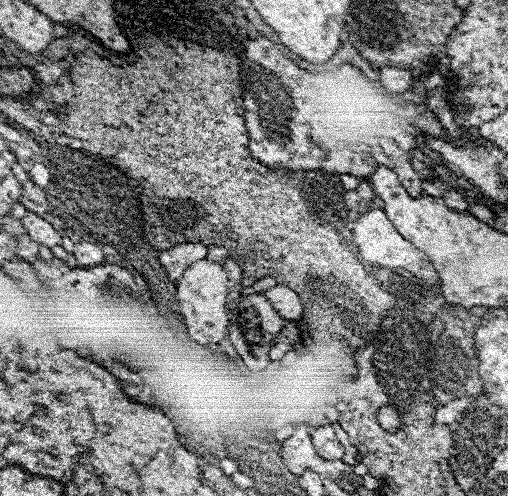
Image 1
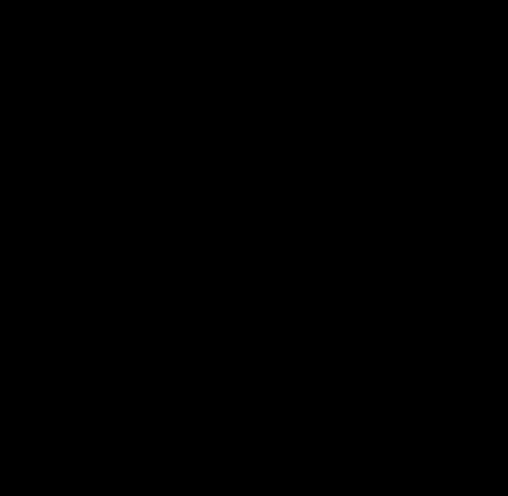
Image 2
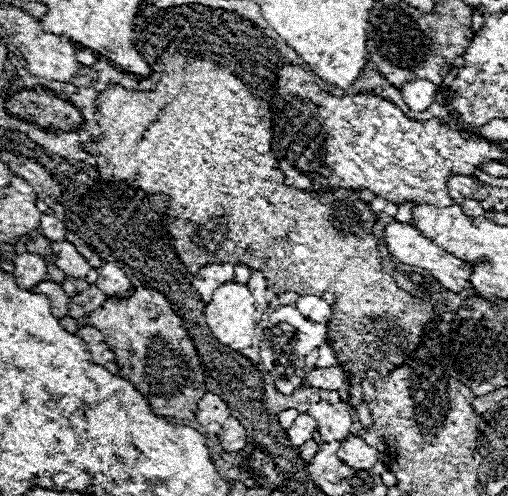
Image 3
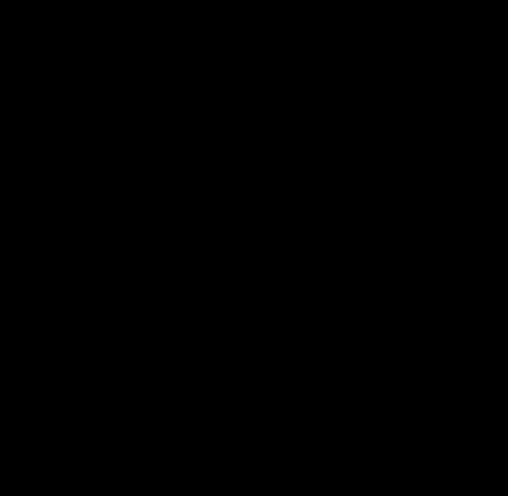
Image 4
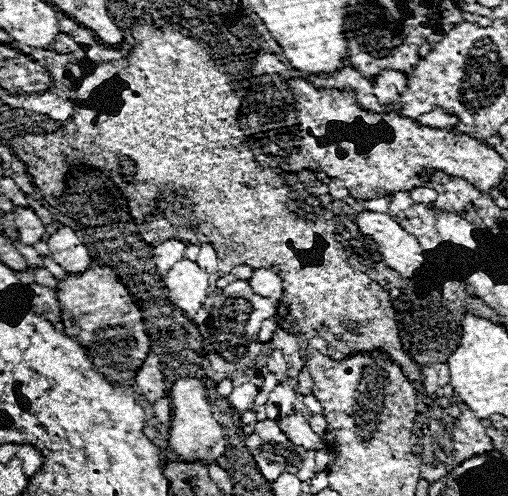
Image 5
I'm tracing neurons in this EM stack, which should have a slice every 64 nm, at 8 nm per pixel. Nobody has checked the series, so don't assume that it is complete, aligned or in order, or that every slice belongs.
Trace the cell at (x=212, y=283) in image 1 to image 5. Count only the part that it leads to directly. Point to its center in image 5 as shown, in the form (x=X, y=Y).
(x=188, y=285)

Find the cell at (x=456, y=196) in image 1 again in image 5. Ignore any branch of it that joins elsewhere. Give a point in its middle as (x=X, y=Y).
(x=424, y=195)

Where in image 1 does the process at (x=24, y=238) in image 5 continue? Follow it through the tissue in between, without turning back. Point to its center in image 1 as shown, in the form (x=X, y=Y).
(x=40, y=230)

